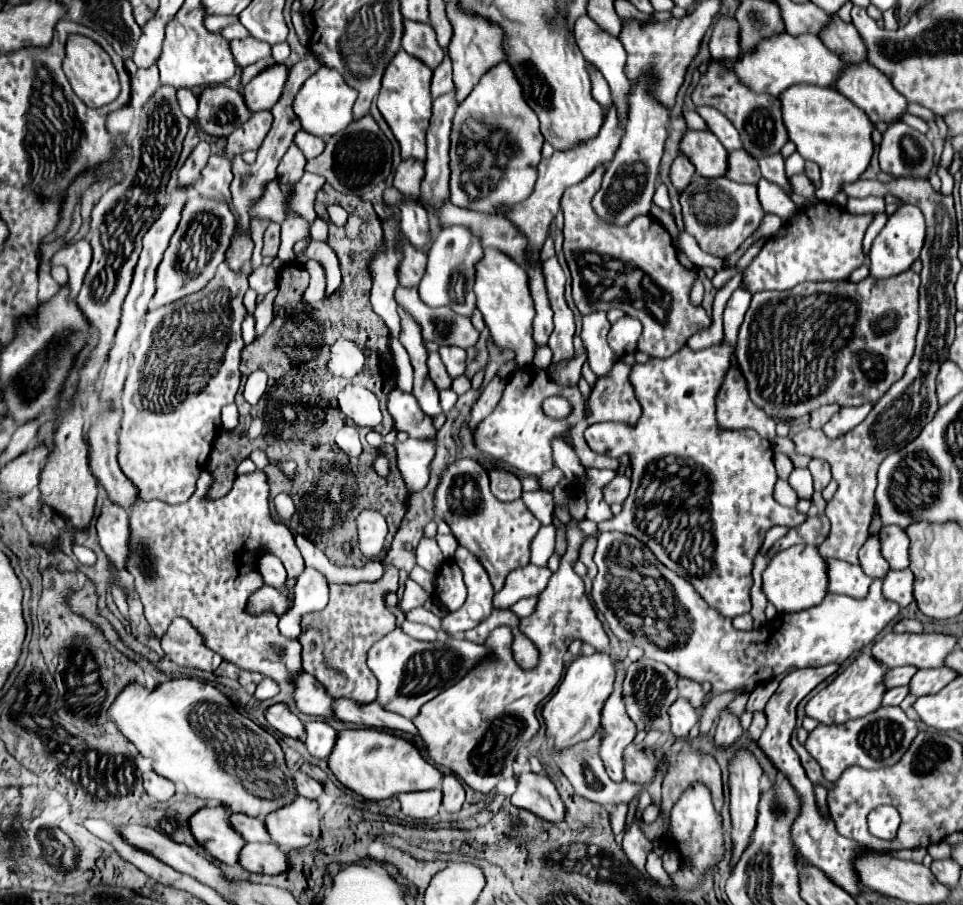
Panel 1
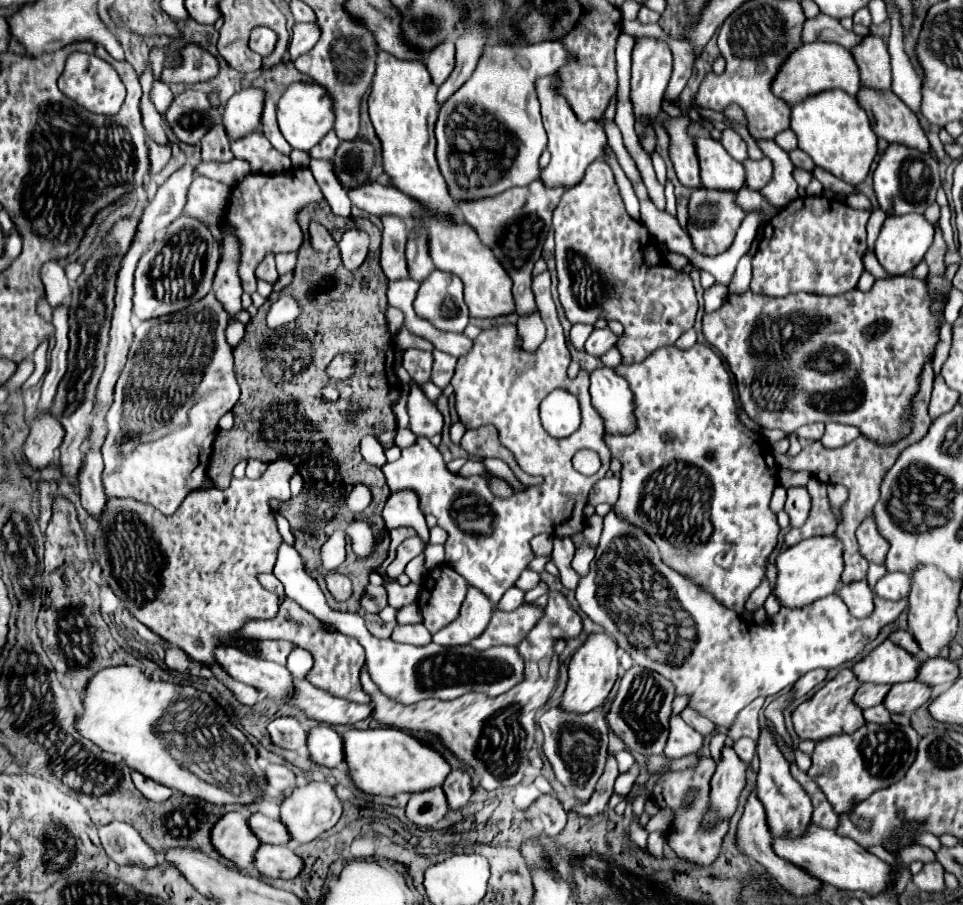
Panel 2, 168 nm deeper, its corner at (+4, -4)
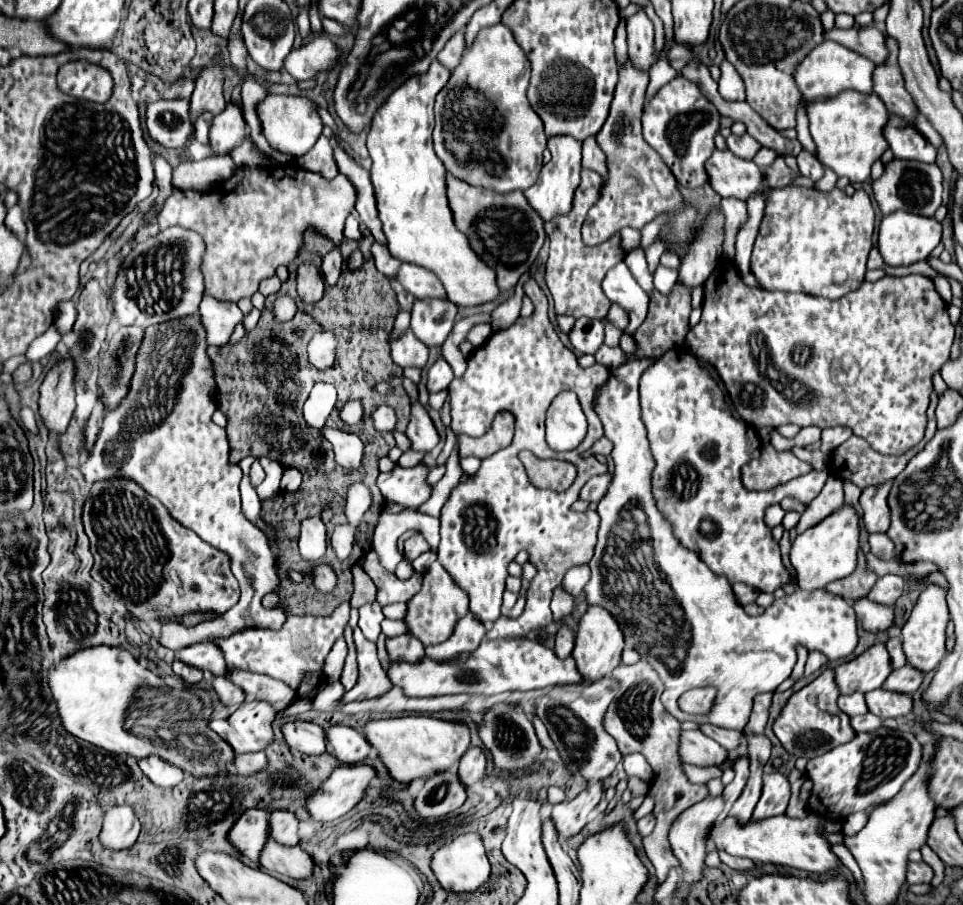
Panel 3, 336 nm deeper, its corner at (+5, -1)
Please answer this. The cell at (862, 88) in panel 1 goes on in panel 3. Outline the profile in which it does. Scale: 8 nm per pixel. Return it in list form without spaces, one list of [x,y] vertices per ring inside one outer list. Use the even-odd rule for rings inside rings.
[[[891,115],[883,133],[897,159],[935,163],[937,149],[913,125],[907,125],[907,121]]]

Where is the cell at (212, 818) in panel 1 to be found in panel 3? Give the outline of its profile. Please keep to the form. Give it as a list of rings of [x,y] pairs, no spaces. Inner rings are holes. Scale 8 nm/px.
[[[249,809],[239,817],[231,829],[231,843],[253,863],[259,861],[259,855],[269,839],[269,811]]]

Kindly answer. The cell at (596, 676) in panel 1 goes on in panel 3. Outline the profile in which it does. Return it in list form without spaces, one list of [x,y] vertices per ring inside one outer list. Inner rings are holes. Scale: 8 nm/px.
[[[589,605],[585,615],[579,621],[575,649],[573,649],[573,657],[585,681],[593,681],[593,679],[597,681],[599,677],[605,677],[607,673],[611,673],[621,661],[621,651],[623,651],[623,631],[615,621],[615,617],[599,605]]]

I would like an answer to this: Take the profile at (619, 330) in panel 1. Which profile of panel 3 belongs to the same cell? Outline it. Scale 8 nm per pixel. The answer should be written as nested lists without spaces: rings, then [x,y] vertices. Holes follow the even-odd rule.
[[[579,317],[569,331],[569,339],[579,353],[593,355],[603,345],[603,321]]]

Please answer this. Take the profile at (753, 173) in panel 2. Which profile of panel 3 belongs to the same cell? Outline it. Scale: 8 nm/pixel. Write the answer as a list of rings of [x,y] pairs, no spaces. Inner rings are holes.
[[[777,157],[775,163],[765,169],[765,173],[767,173],[767,187],[769,187],[769,189],[771,189],[771,187],[787,187],[787,185],[791,185],[795,179],[801,177],[799,171],[793,171],[793,169],[789,169],[789,167],[785,165],[783,157]]]

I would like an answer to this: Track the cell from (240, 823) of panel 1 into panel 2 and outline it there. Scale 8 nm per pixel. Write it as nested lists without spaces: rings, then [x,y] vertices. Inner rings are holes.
[[[256,812],[248,818],[248,826],[252,828],[252,832],[262,844],[288,844],[290,842],[288,830],[284,828],[284,824],[280,824],[280,820],[274,820]]]

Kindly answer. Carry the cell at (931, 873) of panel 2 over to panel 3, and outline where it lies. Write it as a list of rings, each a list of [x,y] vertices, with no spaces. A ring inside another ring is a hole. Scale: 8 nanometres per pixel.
[[[907,863],[907,883],[931,883],[933,879],[933,869],[927,863]]]

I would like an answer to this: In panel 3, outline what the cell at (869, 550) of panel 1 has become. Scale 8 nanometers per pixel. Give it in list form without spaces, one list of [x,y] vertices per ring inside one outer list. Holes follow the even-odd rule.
[[[885,481],[875,487],[865,487],[859,497],[859,505],[863,509],[863,523],[869,533],[875,533],[875,531],[885,533],[889,529],[891,511],[889,511],[887,497],[889,497],[891,485],[893,481]]]

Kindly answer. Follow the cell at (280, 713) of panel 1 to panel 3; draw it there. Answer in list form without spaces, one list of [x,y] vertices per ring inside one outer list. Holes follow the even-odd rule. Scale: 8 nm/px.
[[[287,721],[281,725],[283,735],[291,749],[297,749],[307,755],[323,755],[327,751],[325,729],[309,721]]]

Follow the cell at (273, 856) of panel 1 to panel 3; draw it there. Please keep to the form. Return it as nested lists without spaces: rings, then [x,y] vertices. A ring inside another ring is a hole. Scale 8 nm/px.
[[[269,839],[259,863],[267,871],[287,875],[291,879],[307,879],[313,873],[313,859],[301,847],[285,847]]]

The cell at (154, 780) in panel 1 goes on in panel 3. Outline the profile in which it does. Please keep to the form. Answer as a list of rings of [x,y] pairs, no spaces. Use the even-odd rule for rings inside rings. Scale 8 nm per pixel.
[[[149,755],[141,759],[139,767],[159,787],[175,787],[183,779],[183,771],[159,755]]]

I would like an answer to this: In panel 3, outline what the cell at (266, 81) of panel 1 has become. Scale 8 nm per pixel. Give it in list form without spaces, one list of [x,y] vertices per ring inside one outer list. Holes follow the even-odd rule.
[[[227,103],[225,111],[221,111],[211,125],[209,131],[209,147],[213,155],[227,155],[233,147],[237,147],[245,137],[245,121],[241,117],[241,109],[233,103]]]

